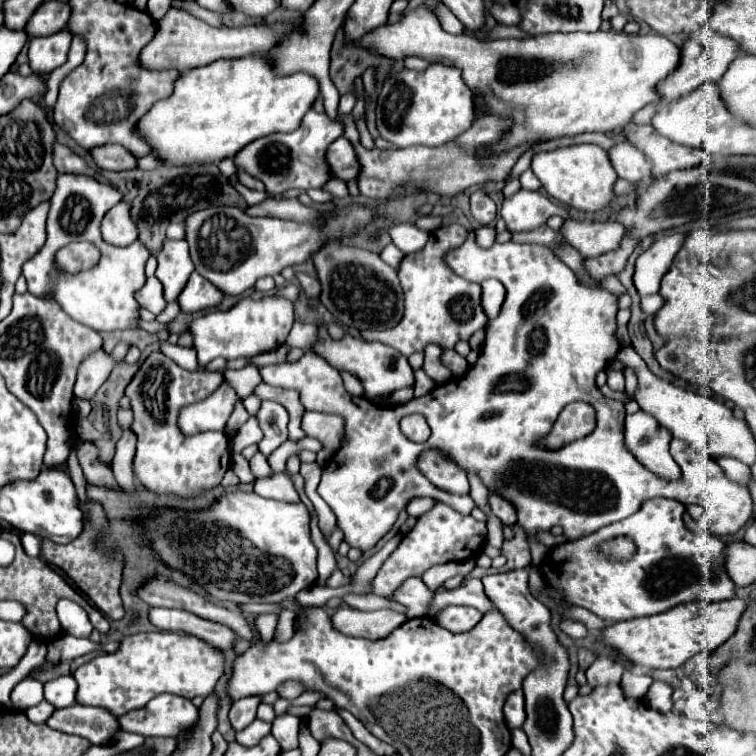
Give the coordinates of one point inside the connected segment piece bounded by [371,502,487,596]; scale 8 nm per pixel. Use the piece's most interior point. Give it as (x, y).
(441, 535)

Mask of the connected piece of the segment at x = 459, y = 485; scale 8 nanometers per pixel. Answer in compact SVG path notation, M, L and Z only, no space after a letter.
M427 450L421 454L419 470L443 492L449 494L469 494L469 482L465 476L453 476L453 472L463 472L453 460L445 458L439 450Z

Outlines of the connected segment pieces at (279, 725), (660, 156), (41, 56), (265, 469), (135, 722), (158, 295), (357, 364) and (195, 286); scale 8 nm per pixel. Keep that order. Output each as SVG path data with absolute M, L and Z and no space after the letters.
M291 714L277 716L273 720L271 734L277 738L283 752L297 748L299 746L299 742L297 742L297 738L299 738L299 718L291 716Z
M629 122L623 130L629 136L631 144L649 156L655 176L669 174L673 170L689 170L691 166L701 166L709 160L703 150L681 146L671 142L669 138L657 136L651 126L635 126L633 122Z
M67 30L55 32L45 38L31 38L29 42L29 64L37 74L49 74L67 62L71 46L71 34Z
M260 453L255 454L249 460L251 472L255 474L255 476L269 476L271 474L271 468L269 468L269 464L267 464L267 458Z
M159 694L147 706L131 710L119 718L121 730L135 732L141 736L177 736L183 728L189 728L197 722L197 710L190 700L179 698L175 694Z
M147 278L147 284L137 292L137 302L141 304L141 308L151 310L153 314L161 314L167 306L161 282L157 278Z
M321 326L321 334L319 334L319 342L315 344L315 352L323 356L337 370L349 370L353 376L357 376L365 388L365 398L369 400L375 400L383 394L393 394L395 390L401 390L401 388L415 386L415 372L409 366L407 358L381 342L367 342L367 340L353 338L353 336L331 340L327 334L327 328Z
M193 272L187 286L179 294L179 306L183 312L199 312L207 308L215 308L223 300L223 292L217 290L209 280L201 274Z

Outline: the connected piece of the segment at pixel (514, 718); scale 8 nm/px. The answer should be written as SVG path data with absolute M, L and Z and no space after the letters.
M521 690L509 694L509 698L505 702L505 720L507 720L507 726L511 730L523 726L523 722L525 722L525 698L523 698Z

